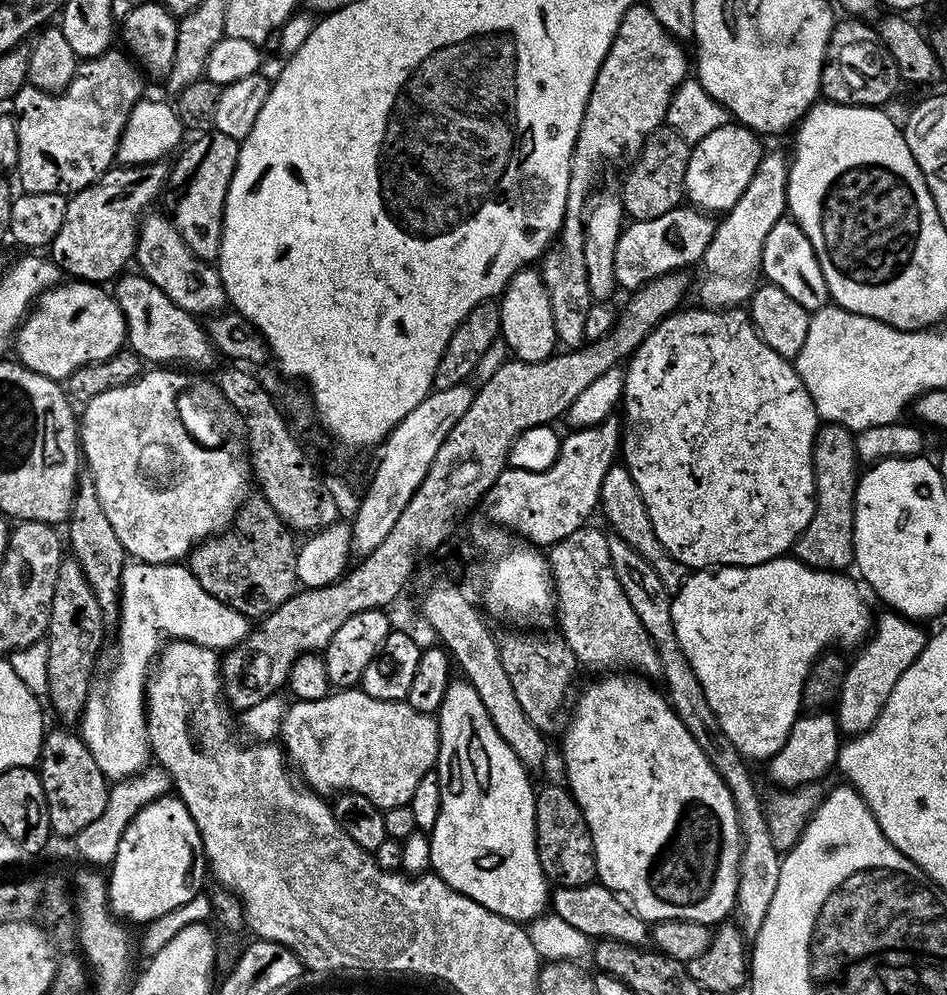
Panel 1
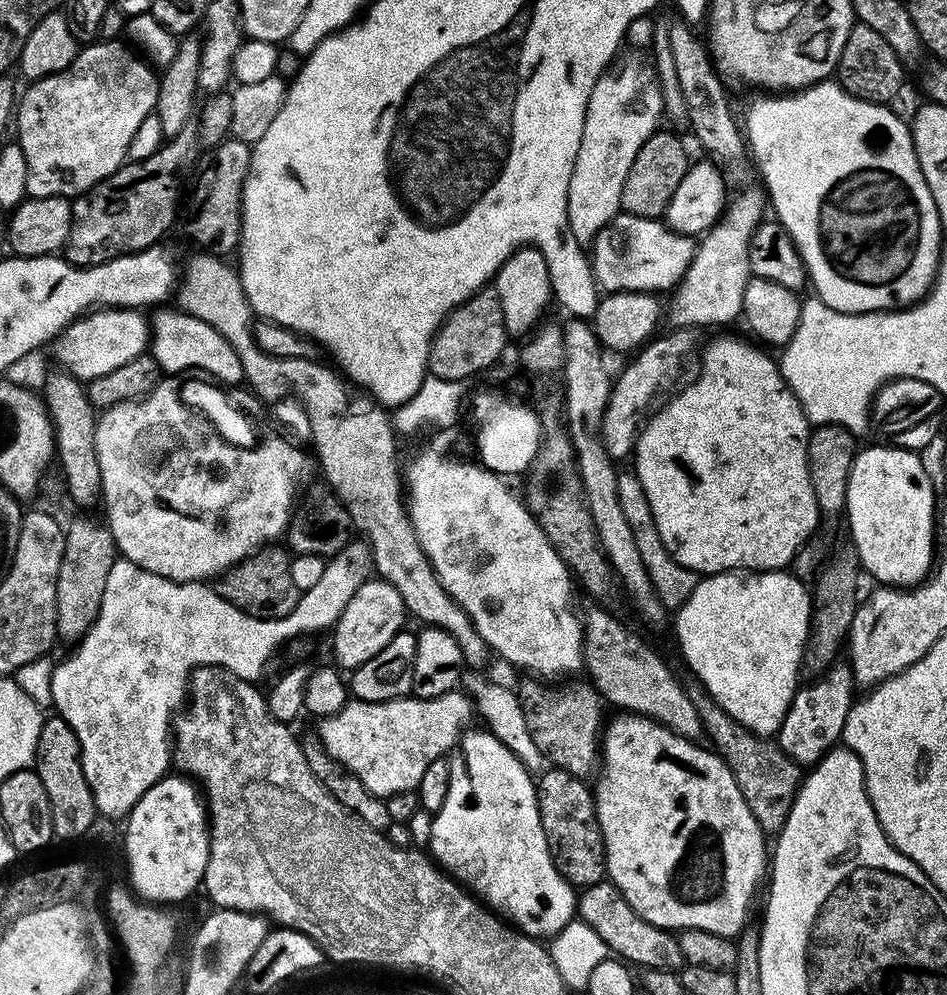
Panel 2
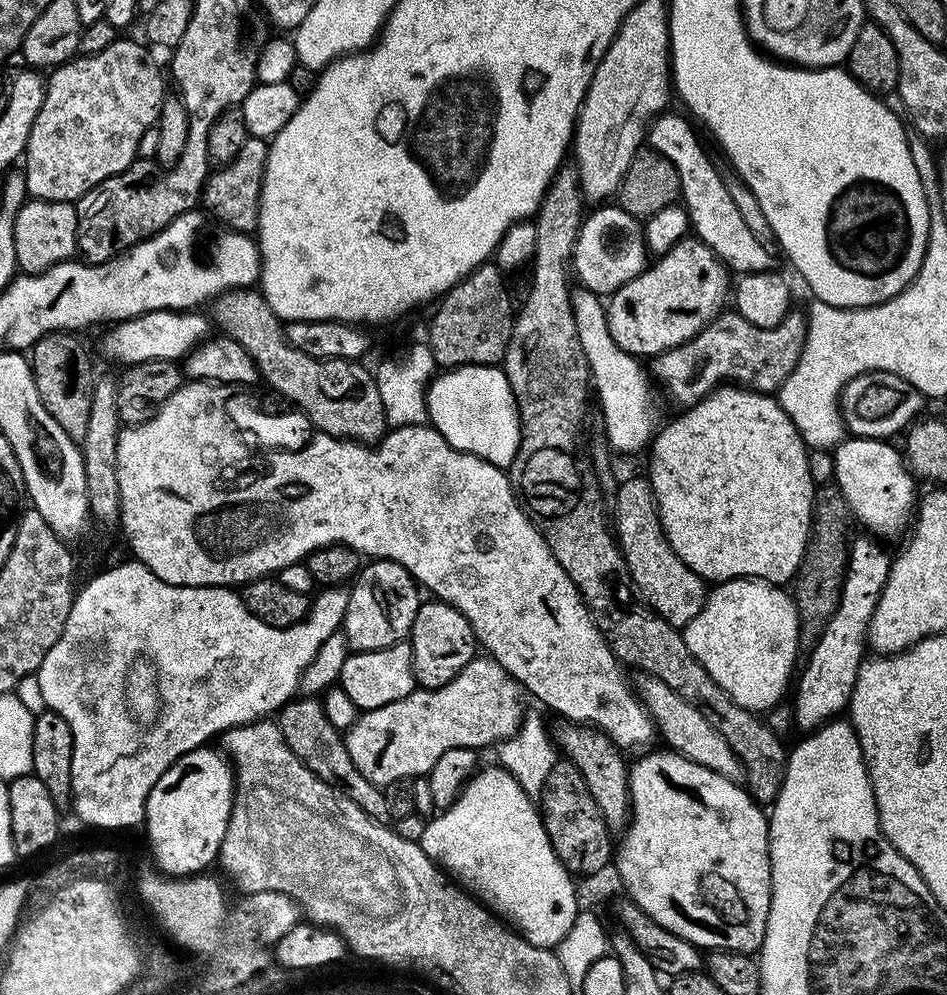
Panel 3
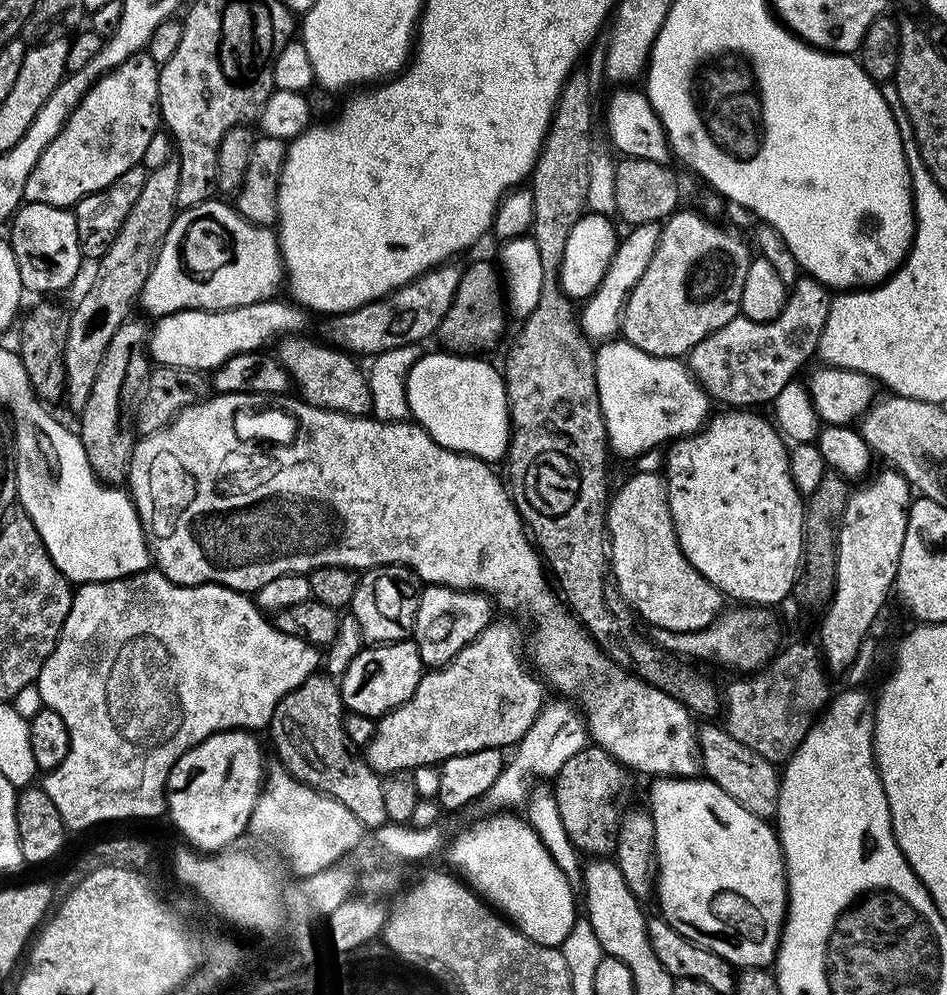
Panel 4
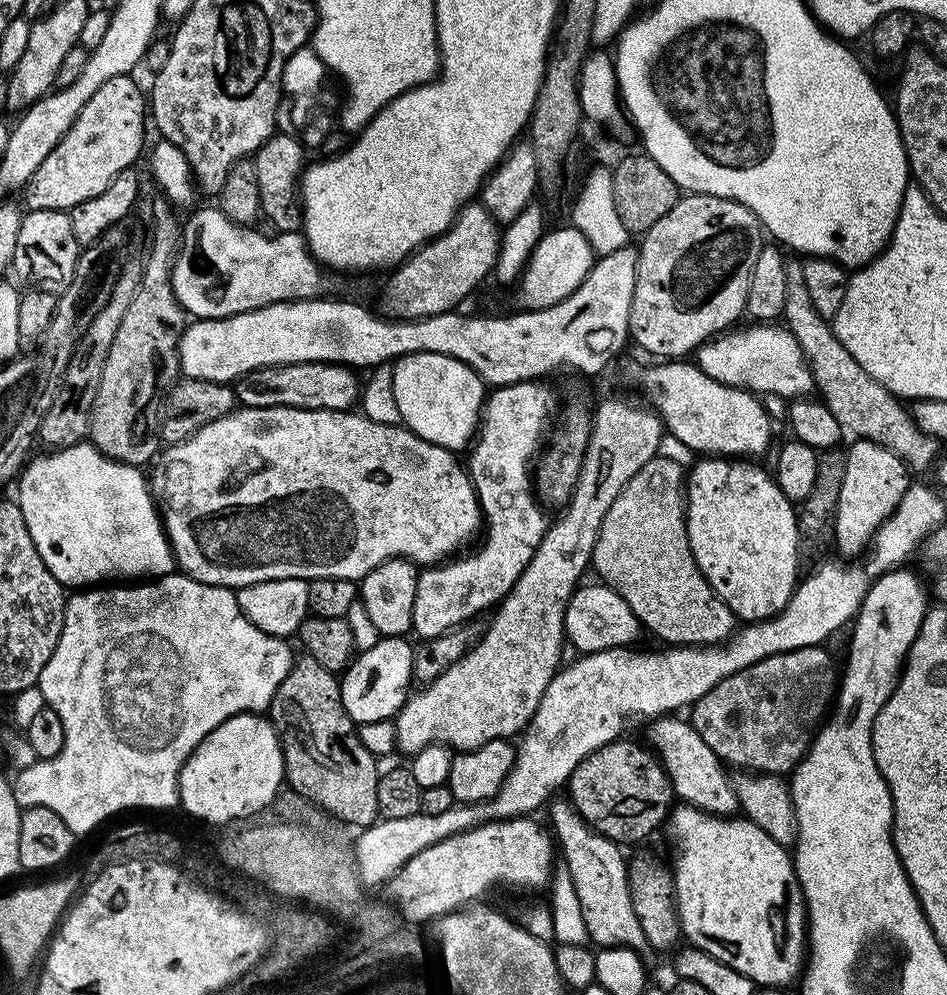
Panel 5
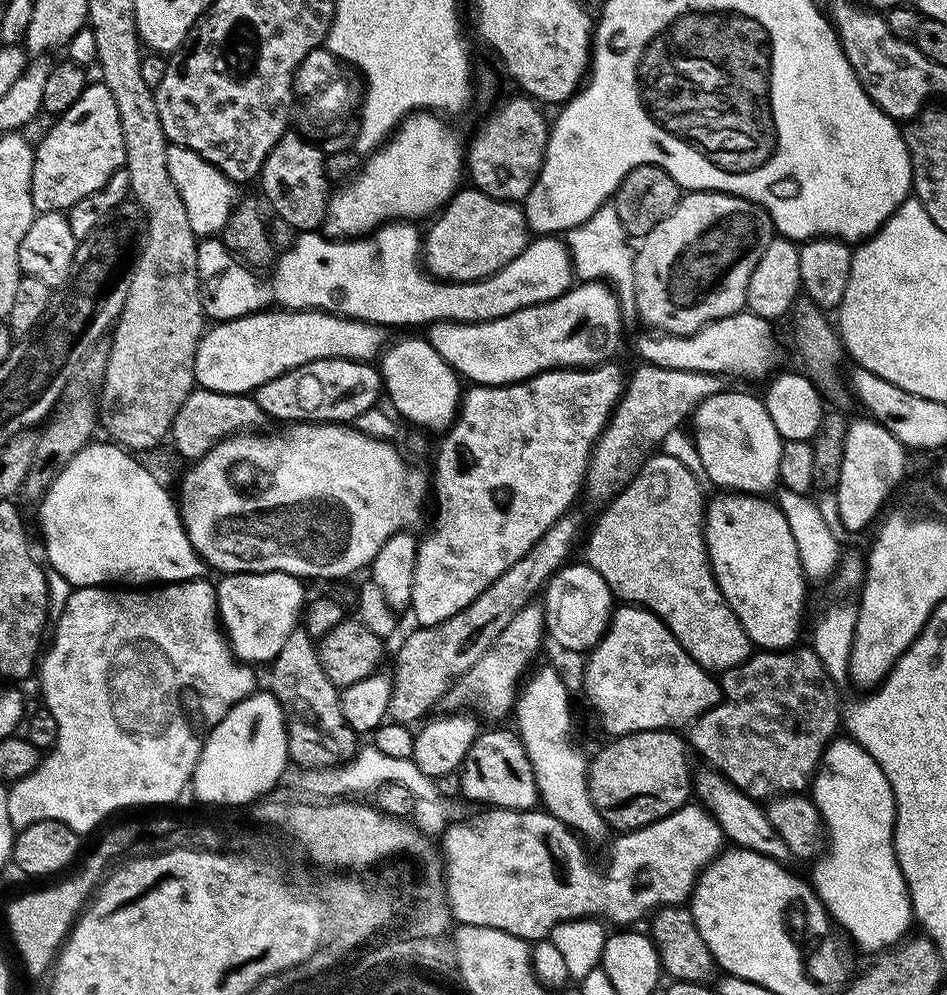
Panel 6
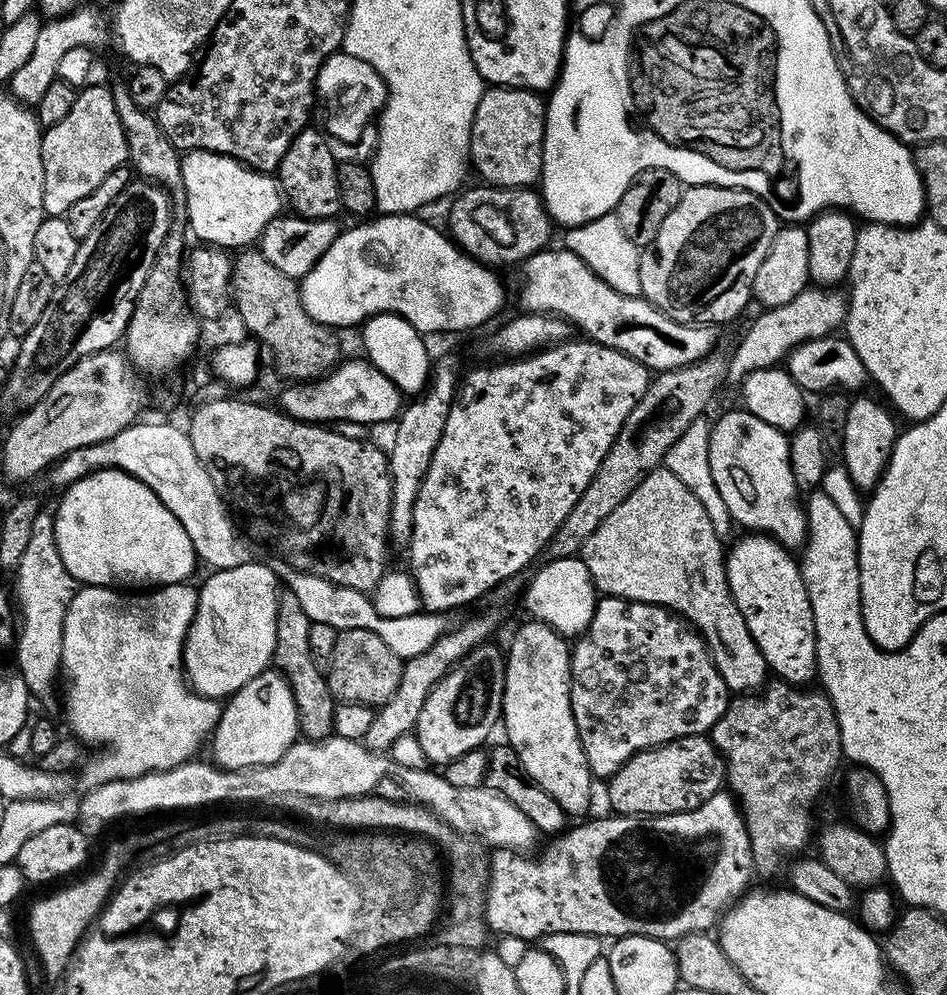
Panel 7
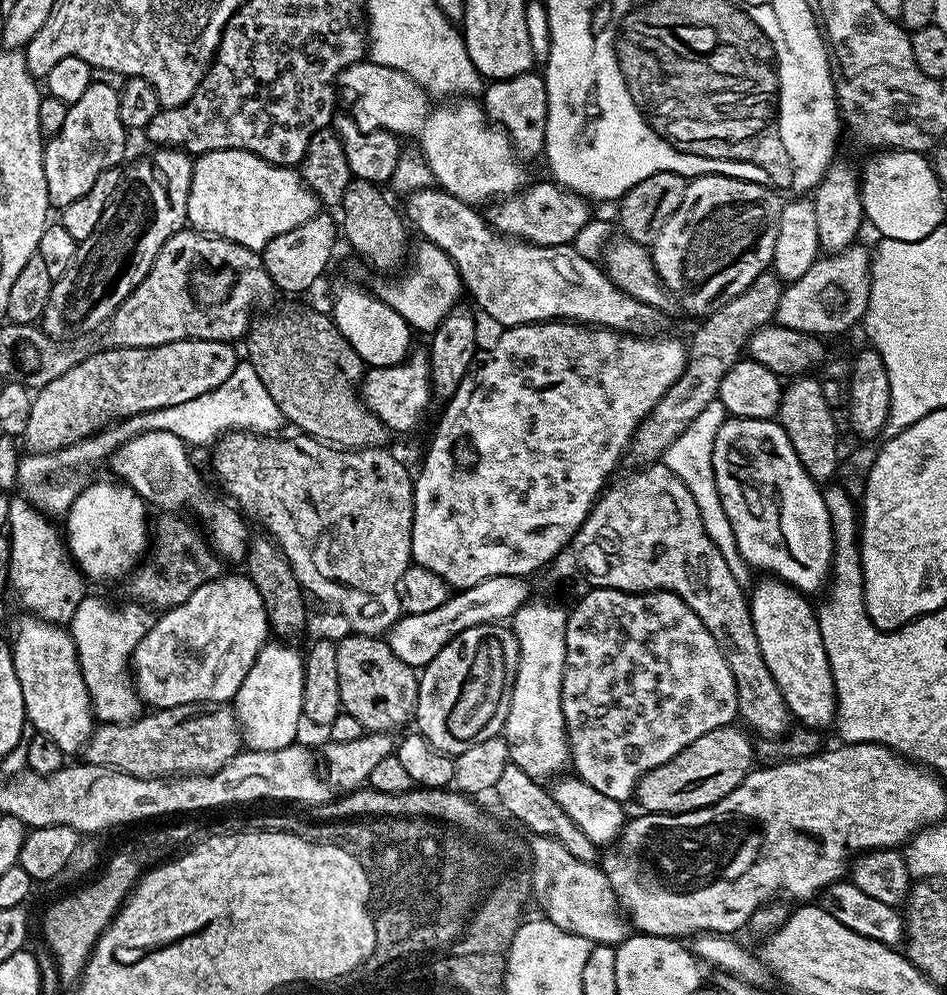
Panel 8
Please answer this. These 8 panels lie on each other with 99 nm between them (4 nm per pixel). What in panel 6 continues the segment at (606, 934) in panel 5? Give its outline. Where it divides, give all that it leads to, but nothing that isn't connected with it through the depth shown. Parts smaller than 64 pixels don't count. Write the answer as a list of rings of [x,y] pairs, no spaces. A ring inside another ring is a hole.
[[[538,668],[523,681],[519,689],[514,709],[514,728],[520,733],[520,741],[526,746],[526,754],[532,763],[540,791],[539,803],[543,811],[558,818],[558,822],[571,828],[585,841],[607,841],[610,836],[609,826],[602,814],[598,814],[598,806],[594,806],[590,798],[589,761],[586,756],[584,760],[583,754],[571,744],[572,700],[568,697],[568,688],[554,669]]]

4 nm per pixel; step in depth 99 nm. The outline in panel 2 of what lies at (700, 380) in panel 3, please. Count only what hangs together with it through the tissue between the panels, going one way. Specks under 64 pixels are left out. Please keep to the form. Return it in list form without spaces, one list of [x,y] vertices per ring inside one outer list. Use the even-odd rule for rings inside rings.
[[[672,328],[668,330],[665,336],[659,336],[660,335],[657,335],[655,338],[649,339],[647,343],[631,357],[633,360],[621,370],[620,377],[618,375],[615,377],[612,385],[612,393],[608,399],[608,405],[606,406],[604,425],[600,431],[600,436],[603,438],[608,455],[612,457],[613,461],[620,462],[623,456],[631,457],[633,455],[636,446],[636,438],[642,425],[645,423],[646,413],[657,403],[657,401],[655,402],[656,391],[658,391],[667,380],[674,379],[675,376],[679,374],[680,367],[682,367],[695,352],[697,355],[697,329]]]

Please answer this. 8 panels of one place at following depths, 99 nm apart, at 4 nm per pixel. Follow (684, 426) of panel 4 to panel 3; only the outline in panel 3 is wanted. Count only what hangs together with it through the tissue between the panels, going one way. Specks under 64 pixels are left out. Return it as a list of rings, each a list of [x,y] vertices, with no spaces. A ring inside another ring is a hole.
[[[583,286],[577,289],[572,292],[572,309],[578,326],[578,342],[582,342],[582,350],[588,359],[590,384],[594,396],[596,394],[600,399],[600,412],[604,415],[603,435],[608,437],[609,445],[615,451],[616,448],[620,452],[647,449],[658,428],[656,396],[652,393],[653,381],[649,369],[645,365],[643,368],[637,357],[631,356],[622,350],[622,346],[618,346],[618,342],[614,342],[608,329],[605,301]]]

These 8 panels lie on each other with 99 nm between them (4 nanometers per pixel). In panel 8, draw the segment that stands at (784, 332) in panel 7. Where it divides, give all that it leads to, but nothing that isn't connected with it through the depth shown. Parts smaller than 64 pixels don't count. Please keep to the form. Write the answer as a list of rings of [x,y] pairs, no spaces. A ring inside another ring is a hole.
[[[857,242],[841,252],[821,255],[802,278],[785,283],[775,323],[821,338],[840,336],[857,327],[868,309],[872,285],[872,252],[862,245]]]

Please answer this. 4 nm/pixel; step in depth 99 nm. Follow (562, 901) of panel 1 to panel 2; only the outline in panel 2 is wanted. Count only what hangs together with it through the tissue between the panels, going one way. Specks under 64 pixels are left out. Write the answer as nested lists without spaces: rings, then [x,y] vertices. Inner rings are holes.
[[[610,882],[595,884],[579,893],[578,918],[602,938],[609,953],[637,969],[653,968],[679,973],[685,967],[677,933],[654,926],[654,922],[646,922],[646,918],[642,918],[642,914],[638,914],[638,910],[634,910],[634,906],[630,906],[630,902],[626,902],[626,898]]]

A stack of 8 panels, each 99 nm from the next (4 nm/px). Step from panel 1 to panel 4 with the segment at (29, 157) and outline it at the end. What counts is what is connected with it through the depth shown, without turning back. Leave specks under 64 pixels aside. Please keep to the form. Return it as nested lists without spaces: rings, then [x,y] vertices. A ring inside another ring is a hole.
[[[147,51],[126,58],[126,62],[114,66],[110,71],[99,76],[62,126],[58,138],[54,138],[54,142],[50,142],[46,150],[42,150],[42,158],[38,158],[38,166],[34,166],[34,170],[30,170],[30,178],[26,178],[24,200],[30,204],[72,208],[82,198],[110,186],[110,182],[126,174],[126,170],[137,167],[144,159],[150,138],[154,138],[158,130],[159,124],[156,123],[161,123],[162,120],[158,102],[159,77],[160,69],[154,58],[148,56]]]

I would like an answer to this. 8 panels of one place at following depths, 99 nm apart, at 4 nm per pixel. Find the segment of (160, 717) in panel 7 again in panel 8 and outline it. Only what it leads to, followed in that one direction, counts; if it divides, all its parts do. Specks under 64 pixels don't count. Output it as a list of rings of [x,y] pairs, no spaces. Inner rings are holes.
[[[85,595],[70,623],[72,641],[78,654],[82,678],[90,694],[92,711],[95,719],[105,724],[127,724],[142,712],[142,701],[134,687],[130,665],[132,651],[152,629],[154,612],[151,607],[139,602],[127,603],[111,604],[100,596]]]

